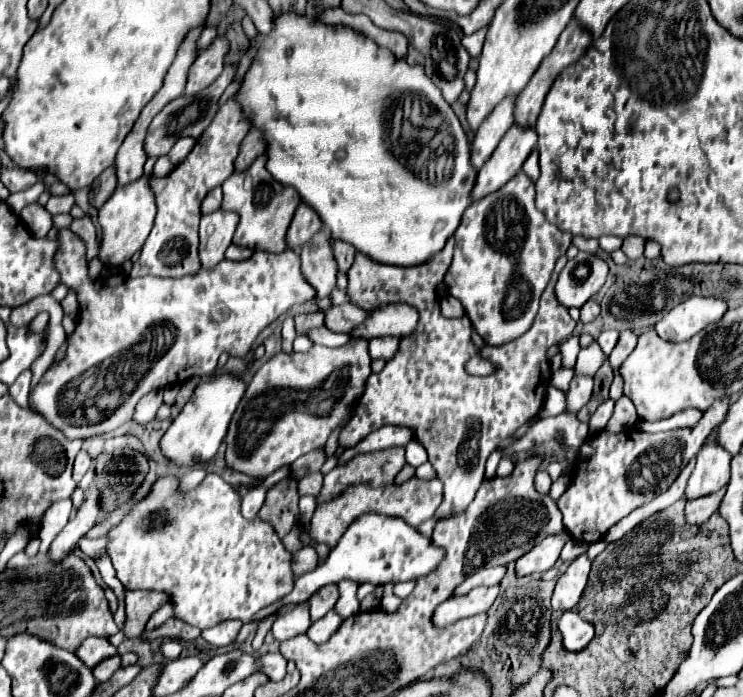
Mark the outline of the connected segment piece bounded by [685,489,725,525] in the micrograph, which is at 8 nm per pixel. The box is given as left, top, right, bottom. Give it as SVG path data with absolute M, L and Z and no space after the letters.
M721 489L717 493L711 493L711 495L705 495L705 497L699 497L699 499L687 501L687 505L685 505L687 523L689 525L705 523L719 509L719 503L721 503L723 495L725 495L725 489Z

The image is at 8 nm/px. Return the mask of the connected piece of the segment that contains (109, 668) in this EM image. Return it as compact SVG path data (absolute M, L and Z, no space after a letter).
M115 655L115 657L109 657L109 659L105 659L103 663L99 663L99 665L93 669L95 681L107 681L107 679L119 669L119 661L121 661L121 657Z

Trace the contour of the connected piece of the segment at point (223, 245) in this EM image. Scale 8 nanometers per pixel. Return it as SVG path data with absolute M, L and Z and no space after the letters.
M223 209L201 217L199 257L203 267L215 267L215 263L223 261L225 249L231 245L231 237L235 233L237 223L239 215Z

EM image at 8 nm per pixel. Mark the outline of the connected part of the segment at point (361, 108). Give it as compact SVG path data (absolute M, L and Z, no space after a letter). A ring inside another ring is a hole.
M287 13L287 15L281 15L275 19L275 31L271 35L257 35L257 39L253 41L255 45L259 45L259 51L257 51L257 57L251 65L251 69L247 71L245 79L243 79L243 85L239 89L239 99L243 99L243 107L247 107L247 111L251 111L251 115L255 115L255 127L263 127L263 131L267 131L267 171L271 173L271 177L275 181L279 181L281 185L289 185L289 187L295 187L301 195L301 199L317 211L317 215L321 217L321 221L331 229L331 235L333 239L339 239L339 241L345 241L345 243L351 243L359 253L371 257L373 261L377 263L383 263L383 265L397 265L397 267L413 267L413 265L423 265L427 263L431 257L435 257L447 243L447 239L455 233L455 229L459 227L461 223L461 215L463 211L471 205L471 189L475 185L475 179L477 179L477 169L471 167L471 145L467 141L467 133L463 131L463 127L459 125L453 109L447 105L447 101L443 99L443 95L439 95L439 89L431 83L431 79L427 79L427 75L423 75L423 67L415 65L407 65L405 59L397 61L393 57L393 53L389 53L387 49L379 49L369 37L357 33L355 29L351 27L333 27L333 25L325 25L325 23L315 23L313 19L309 17L301 17L301 15L295 15L295 13ZM405 95L421 95L421 97L427 97L427 103L431 103L439 113L445 115L447 123L451 125L451 133L455 137L455 167L453 167L453 173L451 177L447 179L449 181L449 193L443 193L443 187L445 185L431 185L429 181L423 181L419 177L415 177L405 163L401 163L395 155L391 155L391 149L387 147L387 113L391 109L391 105L395 105L401 97Z

